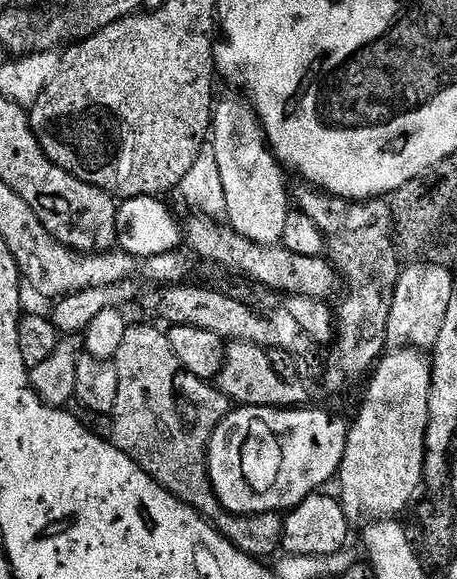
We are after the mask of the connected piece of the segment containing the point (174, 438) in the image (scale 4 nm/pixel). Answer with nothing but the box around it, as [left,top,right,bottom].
[112,324,283,559]

